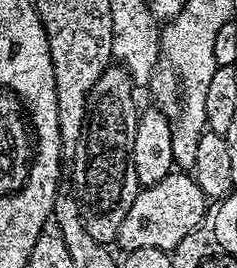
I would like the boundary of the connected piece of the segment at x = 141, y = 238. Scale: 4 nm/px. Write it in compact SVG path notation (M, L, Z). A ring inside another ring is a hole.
M173 172L153 186L145 186L139 191L132 207L126 212L126 220L118 235L121 251L154 248L173 251L190 232L200 227L205 214L209 213L210 200L198 188L195 178L188 172Z

